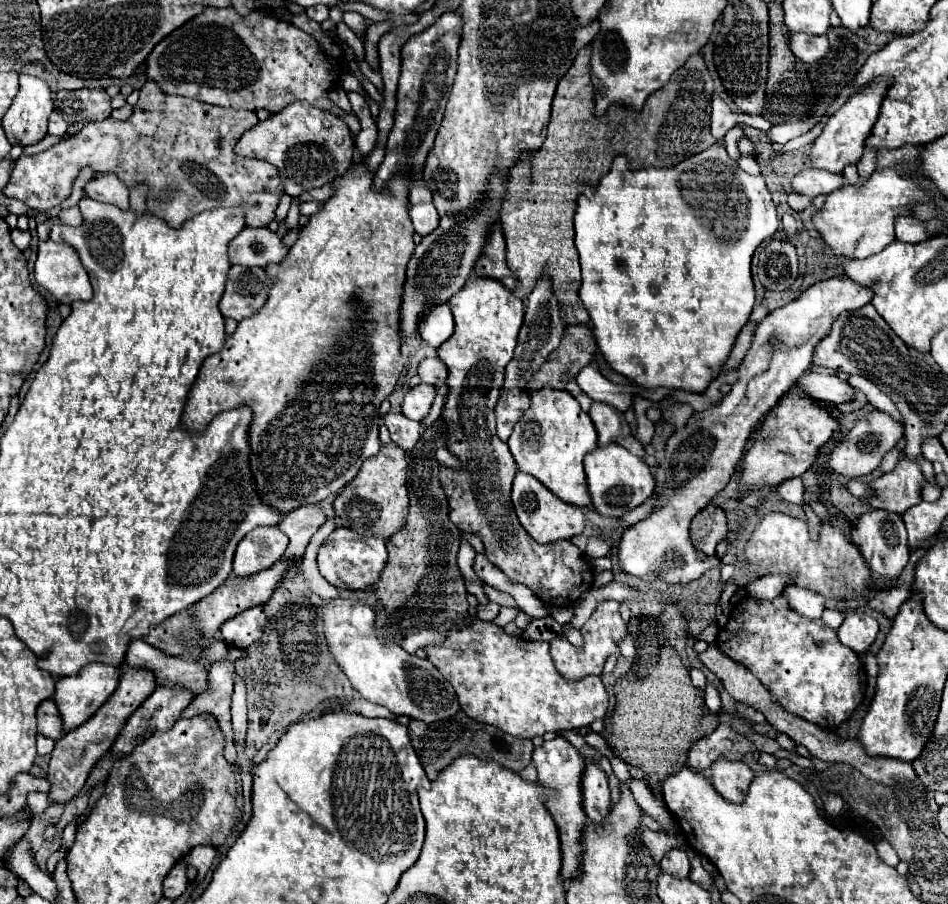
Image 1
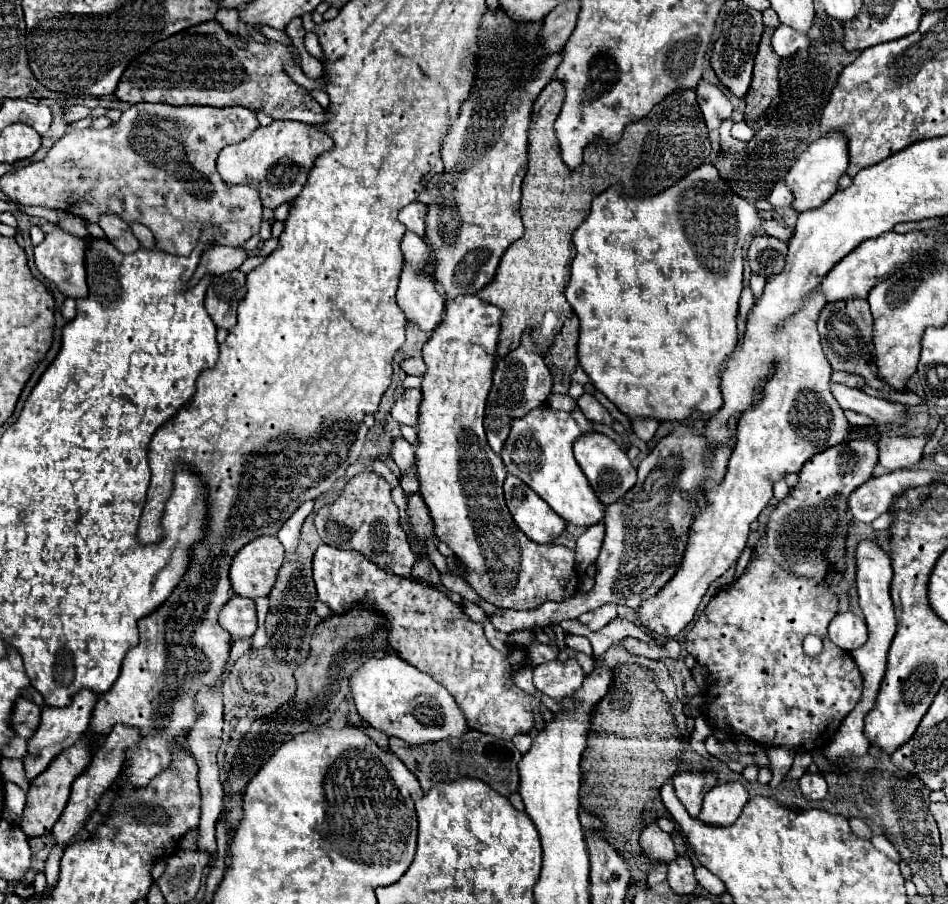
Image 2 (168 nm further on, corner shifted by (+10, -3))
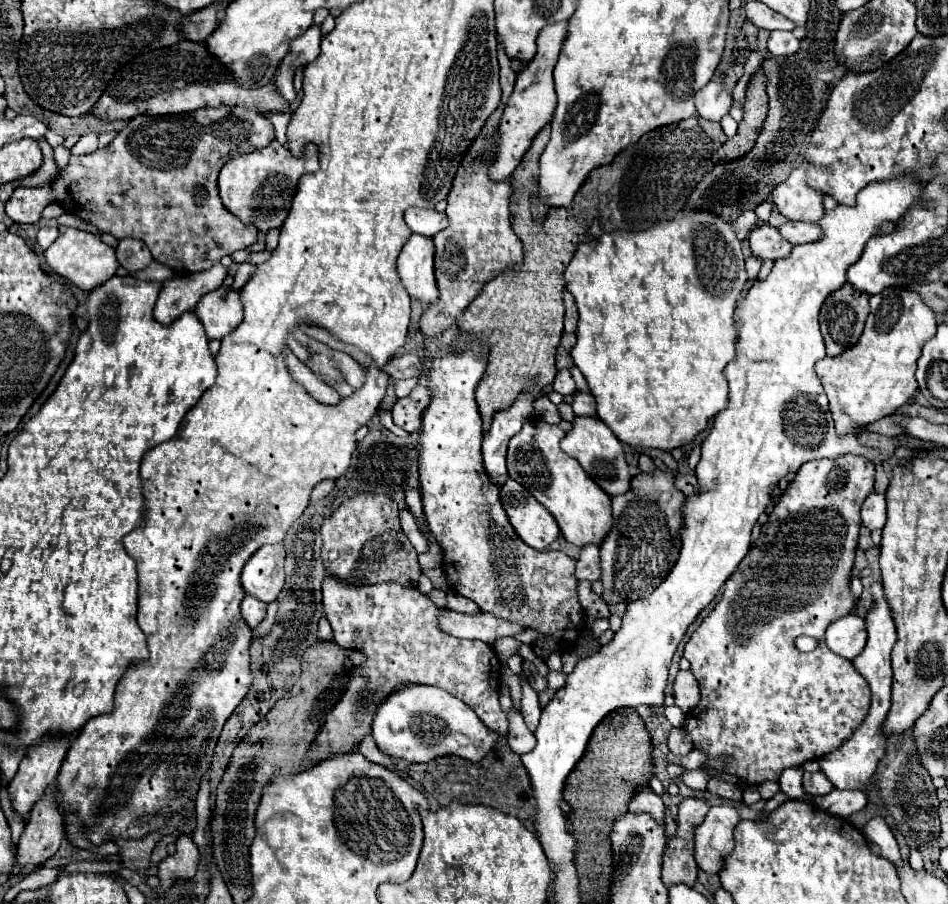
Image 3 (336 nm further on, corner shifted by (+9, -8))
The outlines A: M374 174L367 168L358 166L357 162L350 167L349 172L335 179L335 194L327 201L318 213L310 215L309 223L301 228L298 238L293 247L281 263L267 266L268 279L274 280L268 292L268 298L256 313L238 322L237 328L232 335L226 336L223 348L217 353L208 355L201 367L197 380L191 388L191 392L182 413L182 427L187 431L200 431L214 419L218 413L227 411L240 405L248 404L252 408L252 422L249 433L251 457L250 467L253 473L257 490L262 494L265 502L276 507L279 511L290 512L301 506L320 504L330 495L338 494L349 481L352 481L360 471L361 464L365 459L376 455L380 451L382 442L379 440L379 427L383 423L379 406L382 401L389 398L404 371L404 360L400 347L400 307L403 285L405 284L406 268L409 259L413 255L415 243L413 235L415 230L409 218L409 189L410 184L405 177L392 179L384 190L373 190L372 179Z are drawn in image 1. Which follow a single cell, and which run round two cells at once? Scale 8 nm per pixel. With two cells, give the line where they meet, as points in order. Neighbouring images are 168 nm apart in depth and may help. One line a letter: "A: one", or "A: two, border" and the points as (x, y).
A: one

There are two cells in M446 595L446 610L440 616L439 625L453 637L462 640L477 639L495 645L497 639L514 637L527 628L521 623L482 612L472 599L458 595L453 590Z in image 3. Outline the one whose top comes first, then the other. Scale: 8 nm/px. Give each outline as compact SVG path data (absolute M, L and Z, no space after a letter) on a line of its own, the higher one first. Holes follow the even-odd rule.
M451 590L450 592L448 591L446 595L447 610L464 613L464 615L474 615L475 613L478 613L480 611L478 605L476 605L476 603L472 601L472 599L458 595L458 593L455 593L453 590Z
M446 609L440 616L439 625L453 637L462 640L477 639L488 645L495 645L494 642L502 637L514 637L527 628L521 623L510 622L482 610L474 615L464 615L464 613Z

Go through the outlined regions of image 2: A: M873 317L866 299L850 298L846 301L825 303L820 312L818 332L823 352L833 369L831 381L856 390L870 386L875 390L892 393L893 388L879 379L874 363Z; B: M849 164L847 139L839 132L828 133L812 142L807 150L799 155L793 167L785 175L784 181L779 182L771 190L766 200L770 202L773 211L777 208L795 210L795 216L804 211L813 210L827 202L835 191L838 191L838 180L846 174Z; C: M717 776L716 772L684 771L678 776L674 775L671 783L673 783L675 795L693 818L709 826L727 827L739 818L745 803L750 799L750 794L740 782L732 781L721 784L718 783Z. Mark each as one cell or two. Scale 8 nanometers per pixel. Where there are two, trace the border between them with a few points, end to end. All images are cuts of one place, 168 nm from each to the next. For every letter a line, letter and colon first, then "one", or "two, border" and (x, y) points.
A: two, border (833, 371), (846, 370), (857, 373), (867, 385)
B: two, border (784, 181), (785, 185), (790, 189), (792, 196), (789, 209)
C: two, border (718, 783), (712, 786), (702, 797), (698, 818)

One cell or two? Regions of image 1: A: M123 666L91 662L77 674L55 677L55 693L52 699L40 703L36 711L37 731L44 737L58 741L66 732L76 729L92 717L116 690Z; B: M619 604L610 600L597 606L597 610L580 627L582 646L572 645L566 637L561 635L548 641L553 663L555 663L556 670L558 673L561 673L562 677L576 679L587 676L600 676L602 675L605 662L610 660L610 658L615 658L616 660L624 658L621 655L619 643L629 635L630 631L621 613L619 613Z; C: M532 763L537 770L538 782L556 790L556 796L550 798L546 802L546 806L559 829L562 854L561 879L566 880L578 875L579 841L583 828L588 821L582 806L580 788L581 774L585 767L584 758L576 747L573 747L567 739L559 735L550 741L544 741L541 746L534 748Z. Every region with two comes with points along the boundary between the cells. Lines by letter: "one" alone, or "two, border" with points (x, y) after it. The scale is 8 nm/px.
A: two, border (53, 698), (52, 700), (62, 718), (62, 724), (66, 731)
B: one
C: one

